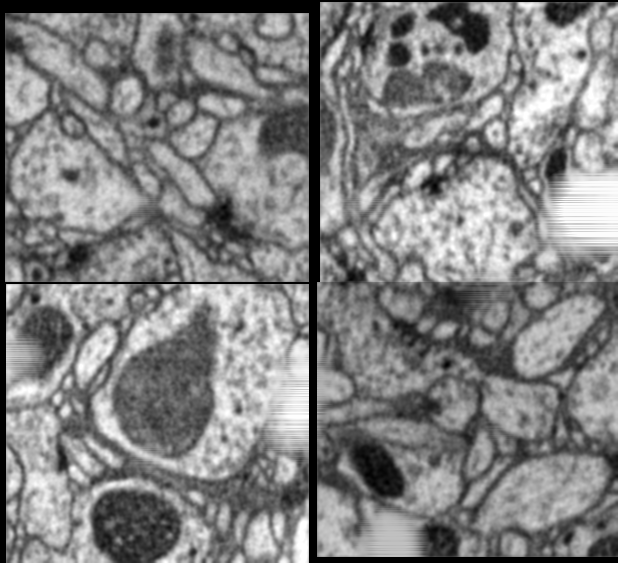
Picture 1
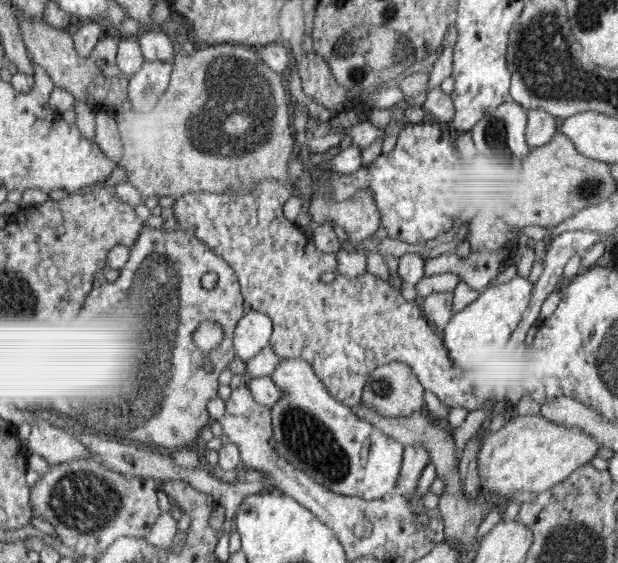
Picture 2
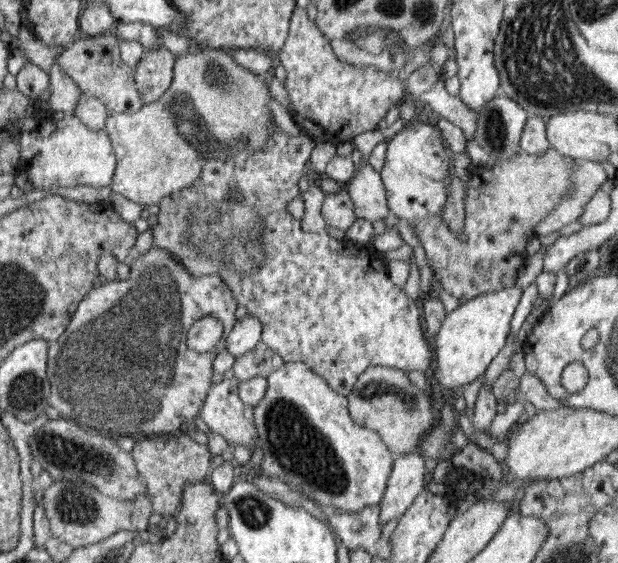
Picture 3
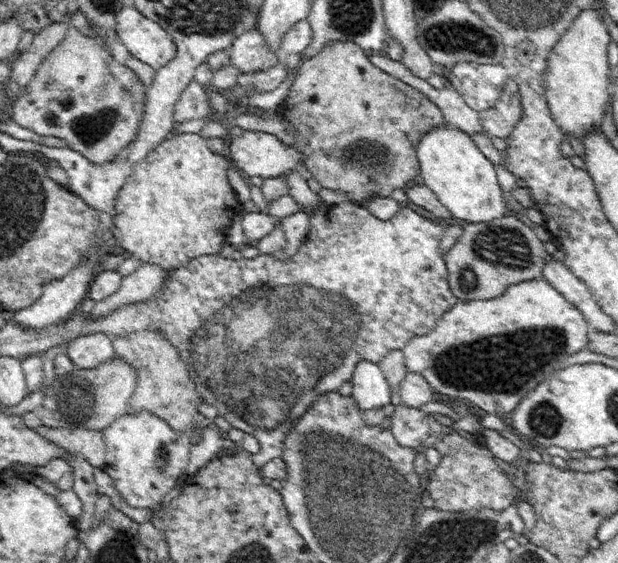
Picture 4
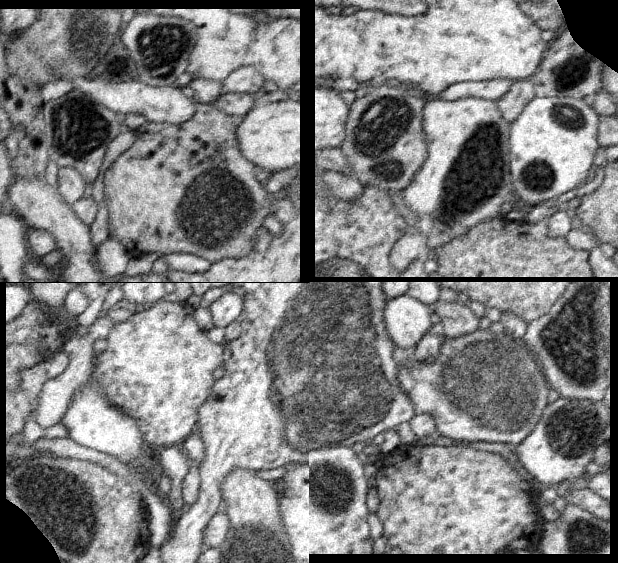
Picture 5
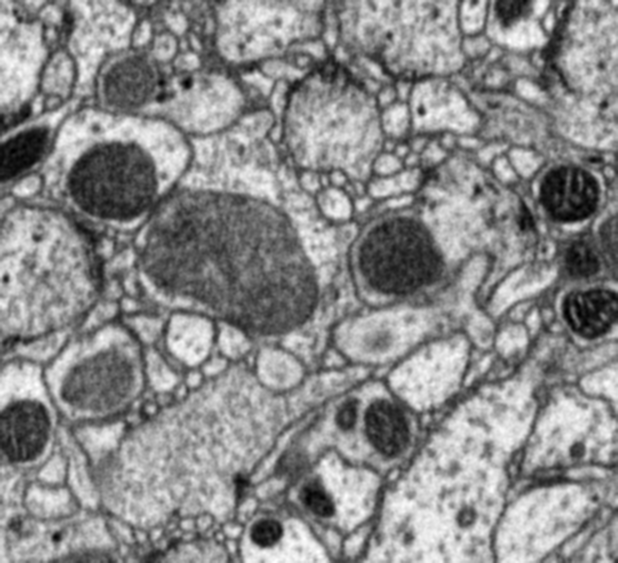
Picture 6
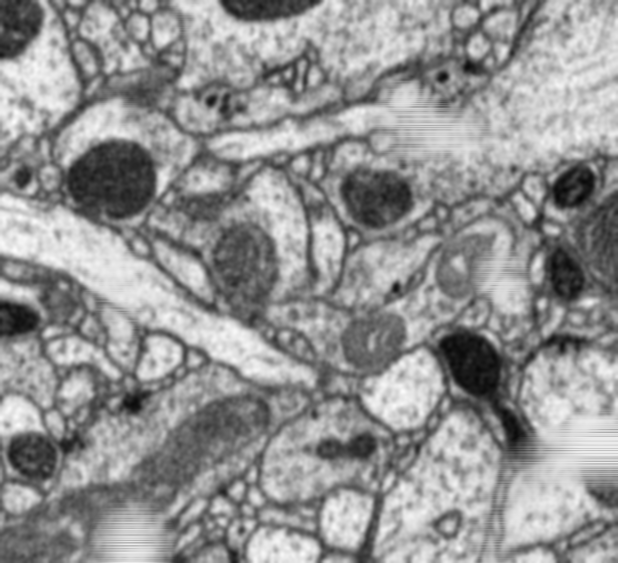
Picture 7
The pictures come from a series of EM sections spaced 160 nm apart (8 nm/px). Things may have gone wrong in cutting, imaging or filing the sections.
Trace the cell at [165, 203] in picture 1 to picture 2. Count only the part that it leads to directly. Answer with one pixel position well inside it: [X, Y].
[108, 137]

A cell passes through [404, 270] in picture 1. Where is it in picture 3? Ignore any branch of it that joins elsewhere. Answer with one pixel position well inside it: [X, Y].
[367, 191]

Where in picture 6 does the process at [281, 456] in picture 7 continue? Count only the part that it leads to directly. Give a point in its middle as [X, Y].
[368, 426]

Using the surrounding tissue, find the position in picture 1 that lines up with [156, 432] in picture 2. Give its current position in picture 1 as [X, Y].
[202, 459]

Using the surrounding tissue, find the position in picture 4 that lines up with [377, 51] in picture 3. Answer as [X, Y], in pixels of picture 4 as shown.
[151, 144]

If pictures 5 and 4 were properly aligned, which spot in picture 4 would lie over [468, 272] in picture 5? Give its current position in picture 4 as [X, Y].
[433, 413]

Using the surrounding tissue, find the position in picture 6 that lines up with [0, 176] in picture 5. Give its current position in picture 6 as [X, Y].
[574, 100]

